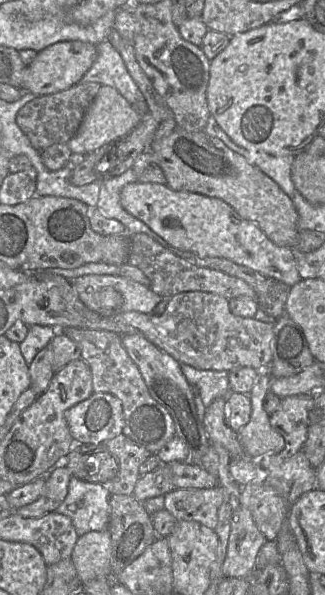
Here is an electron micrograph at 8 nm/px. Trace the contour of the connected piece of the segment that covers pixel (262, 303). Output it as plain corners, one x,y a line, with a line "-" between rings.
160,237
159,244
198,267
218,270
244,280
255,291
259,309
274,319
285,314
285,306
291,288
287,284
272,277
266,277
257,271
238,265
225,258
201,258
192,252
182,251
170,245
162,237

